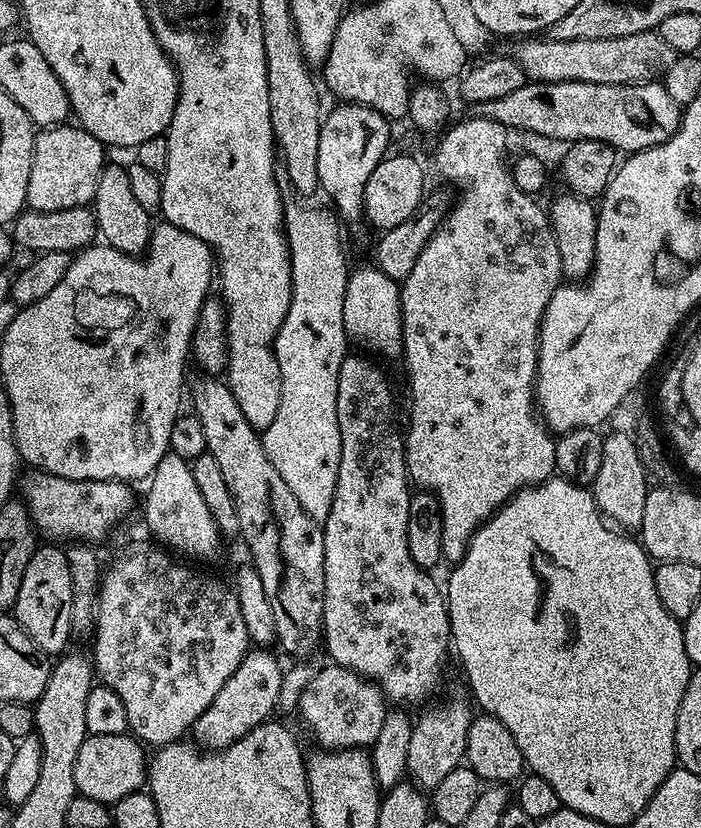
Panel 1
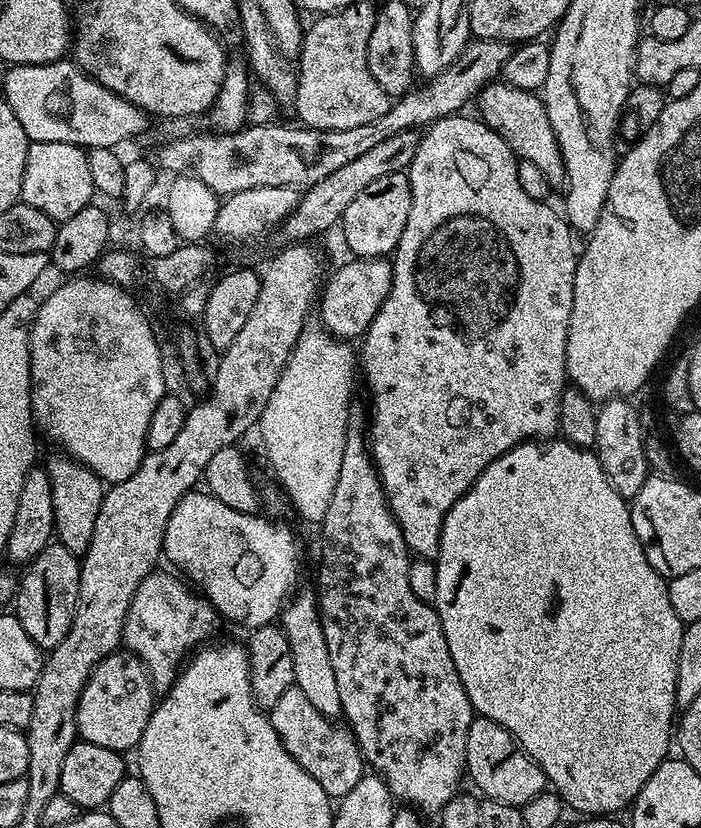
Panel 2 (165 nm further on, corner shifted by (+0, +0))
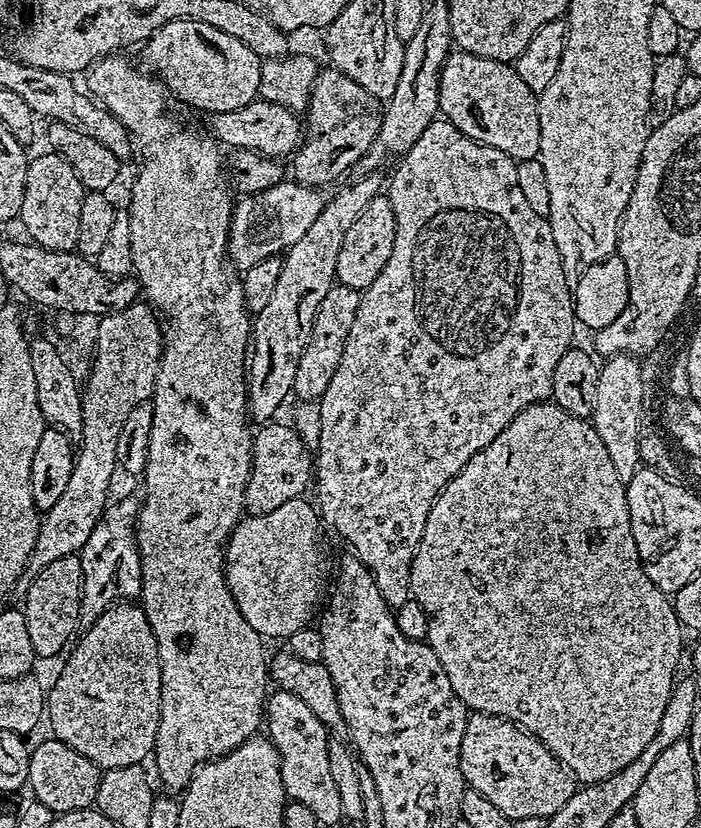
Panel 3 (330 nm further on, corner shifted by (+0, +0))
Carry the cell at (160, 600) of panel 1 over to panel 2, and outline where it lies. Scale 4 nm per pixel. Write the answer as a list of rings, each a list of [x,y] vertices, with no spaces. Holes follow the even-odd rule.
[[[154,570],[138,586],[126,614],[122,644],[146,666],[153,689],[164,694],[180,675],[186,657],[215,637],[222,617],[207,596],[193,590],[179,575],[160,571]]]

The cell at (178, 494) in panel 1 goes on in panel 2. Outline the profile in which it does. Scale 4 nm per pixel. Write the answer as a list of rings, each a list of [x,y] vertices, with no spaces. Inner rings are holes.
[[[193,490],[183,496],[178,506],[174,506],[164,527],[163,555],[166,560],[168,556],[169,562],[173,564],[171,567],[181,568],[176,570],[183,573],[193,585],[200,584],[196,585],[199,591],[207,596],[225,621],[245,624],[248,630],[273,623],[281,615],[278,606],[285,606],[284,599],[293,595],[294,590],[286,588],[297,587],[296,575],[300,572],[300,548],[296,545],[295,534],[286,525],[271,524],[267,515],[260,515],[230,510],[226,502],[218,502],[211,492]]]

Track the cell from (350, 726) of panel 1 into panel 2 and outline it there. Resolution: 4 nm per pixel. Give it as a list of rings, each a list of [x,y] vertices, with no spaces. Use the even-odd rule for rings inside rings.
[[[294,686],[288,688],[286,694],[274,702],[270,719],[290,758],[294,758],[294,762],[298,762],[298,766],[302,766],[302,770],[306,770],[306,774],[310,774],[310,778],[314,778],[314,782],[318,782],[330,798],[350,794],[350,790],[354,790],[354,786],[358,786],[360,779],[366,775],[364,755],[356,745],[351,728],[339,728],[339,723],[318,714],[318,710],[306,702],[306,694],[302,694],[302,690]]]

